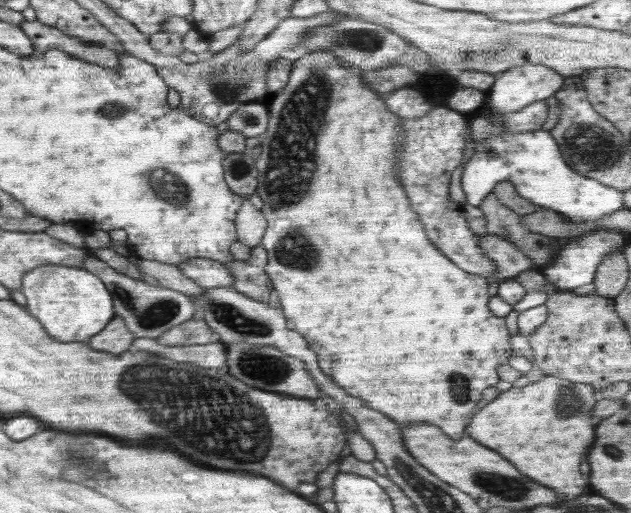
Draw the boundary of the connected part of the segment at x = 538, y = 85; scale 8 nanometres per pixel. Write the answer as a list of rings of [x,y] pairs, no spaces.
[[[525,64],[521,67],[511,68],[497,74],[494,84],[487,90],[485,105],[498,114],[512,114],[514,111],[535,103],[545,101],[551,95],[555,95],[564,86],[565,77],[555,69],[544,65]]]

